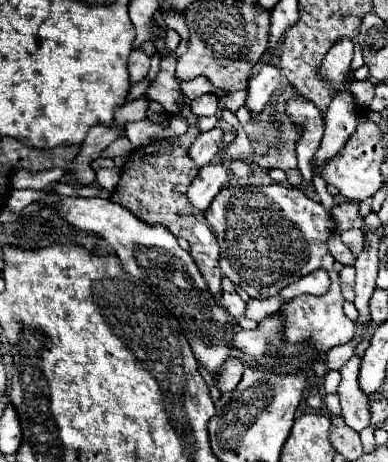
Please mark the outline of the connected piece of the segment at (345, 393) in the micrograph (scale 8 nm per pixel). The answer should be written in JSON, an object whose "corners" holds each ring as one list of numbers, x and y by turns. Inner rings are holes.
{"corners":[[352,356,342,368,342,380,338,386,340,394,340,406,342,406,342,418,346,426,354,428,356,432,364,430,370,424,370,408,368,408,368,396,358,386,358,372,360,372,360,358]]}

